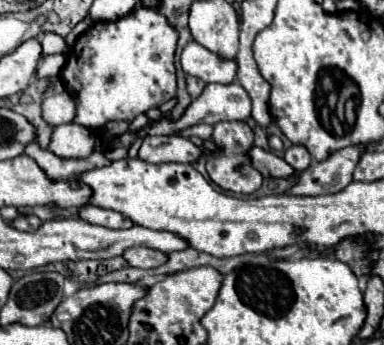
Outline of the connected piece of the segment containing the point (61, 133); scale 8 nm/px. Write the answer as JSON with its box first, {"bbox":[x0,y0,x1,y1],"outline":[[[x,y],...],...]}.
{"bbox":[48,124,94,160],"outline":[[[76,124],[56,126],[50,136],[48,150],[58,158],[84,160],[94,152],[94,134],[88,128]]]}

